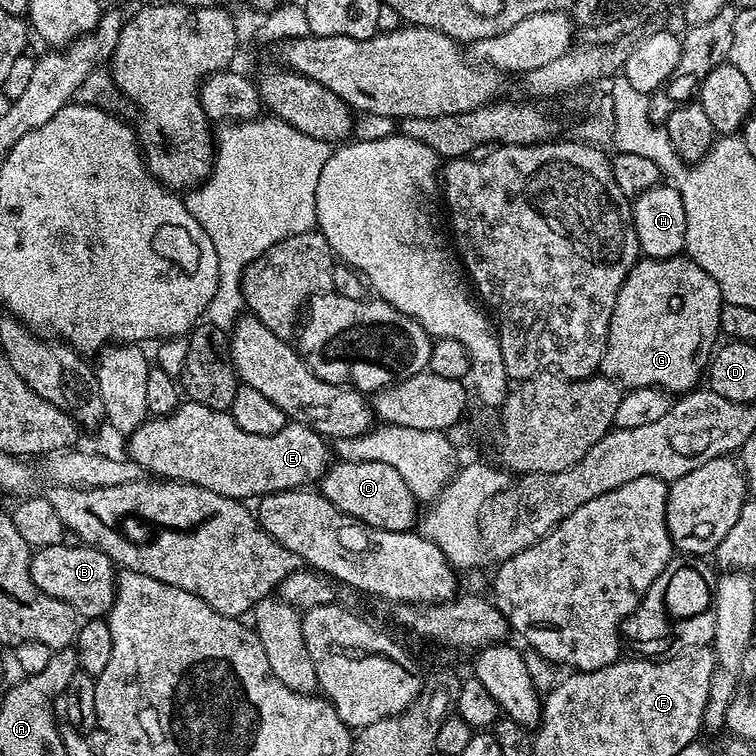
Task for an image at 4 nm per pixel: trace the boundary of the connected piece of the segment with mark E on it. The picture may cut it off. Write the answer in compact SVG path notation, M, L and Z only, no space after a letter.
M191 402L181 403L169 416L145 420L138 426L138 430L127 437L126 444L127 459L139 464L145 473L165 480L178 480L182 484L197 484L206 490L214 490L214 494L222 494L241 502L251 501L251 496L259 498L268 496L271 492L288 492L292 488L315 485L324 479L324 473L330 467L329 441L319 436L313 428L289 422L285 428L278 430L278 434L250 434L242 430L238 422L234 422L231 411L210 410L210 406Z

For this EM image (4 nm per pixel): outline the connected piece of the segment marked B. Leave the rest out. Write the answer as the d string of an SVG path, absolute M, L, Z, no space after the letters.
M65 542L37 548L32 553L30 562L30 578L34 578L34 586L50 598L58 598L70 606L82 618L98 620L107 617L116 597L117 565L102 550L81 546L76 542Z

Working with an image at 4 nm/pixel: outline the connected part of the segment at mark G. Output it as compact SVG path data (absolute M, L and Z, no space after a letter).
M681 254L671 256L665 260L649 260L647 258L637 259L636 264L630 270L630 274L626 278L626 282L622 286L622 290L618 290L618 298L614 302L614 314L610 318L610 330L608 331L608 341L606 342L606 350L604 357L600 363L599 371L609 379L615 381L618 385L625 389L631 390L634 388L662 388L665 391L674 394L683 394L693 391L697 387L696 384L701 383L702 377L705 375L709 365L709 360L712 359L714 349L717 347L718 340L716 336L721 335L720 330L720 287L718 282L714 282L714 278L710 278L710 274L706 274L706 270L702 270L702 266L698 266L692 260L689 260L687 255Z

